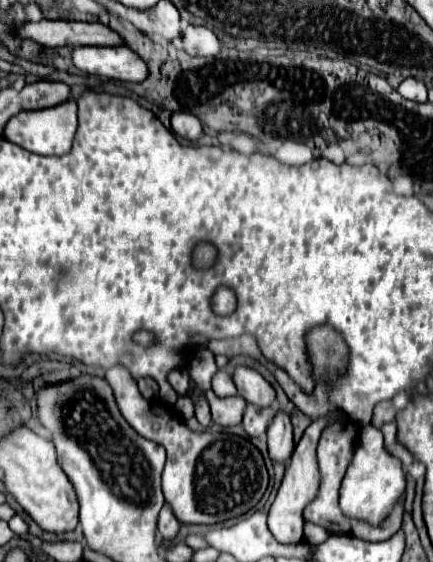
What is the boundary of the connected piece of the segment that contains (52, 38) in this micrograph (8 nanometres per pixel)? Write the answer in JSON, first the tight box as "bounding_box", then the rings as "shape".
{"bounding_box":[18,21,124,47],"shape":[[[50,21],[24,23],[18,29],[20,37],[34,39],[44,47],[76,47],[76,45],[124,45],[124,39],[102,23],[80,21]]]}

